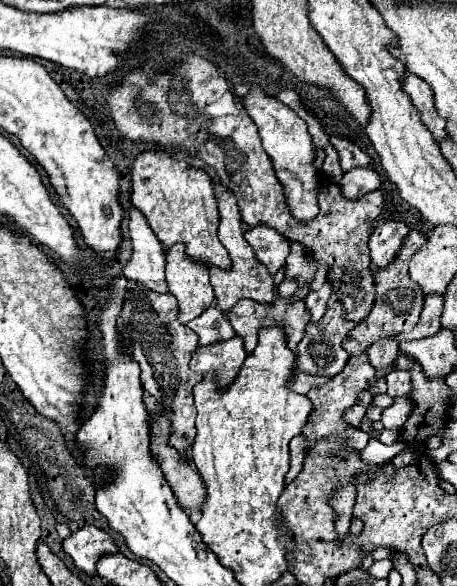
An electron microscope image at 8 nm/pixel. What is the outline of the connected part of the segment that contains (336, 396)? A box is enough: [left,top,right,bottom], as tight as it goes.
[301,352,375,450]

